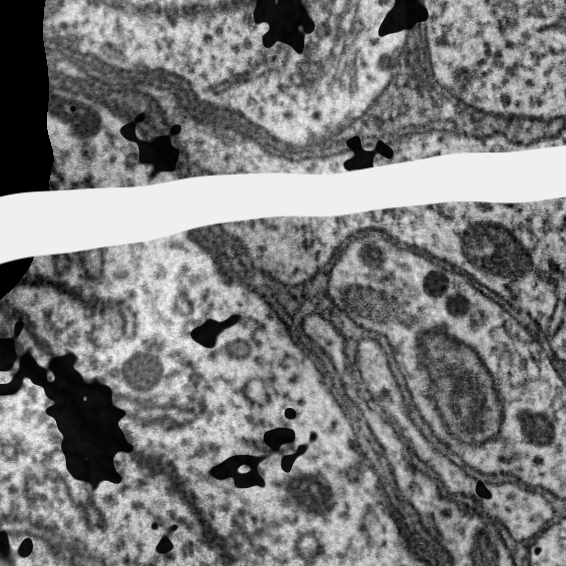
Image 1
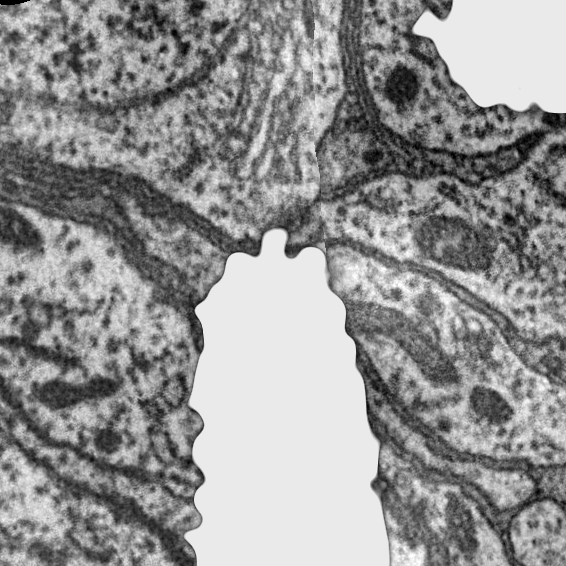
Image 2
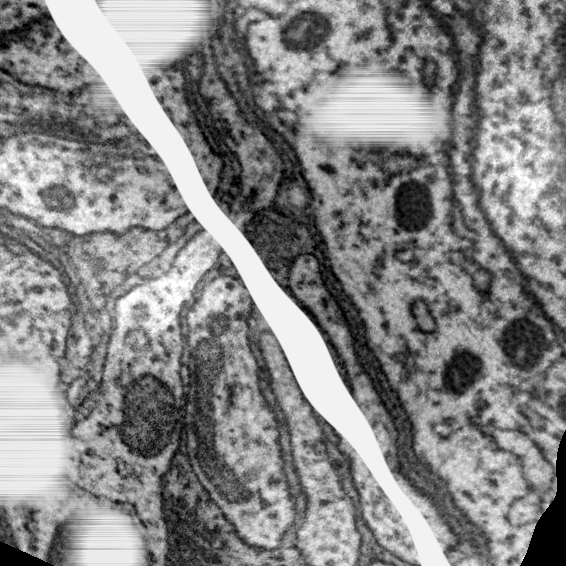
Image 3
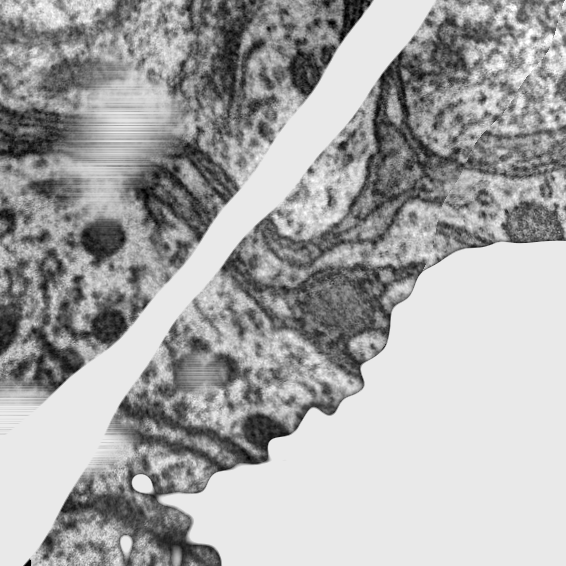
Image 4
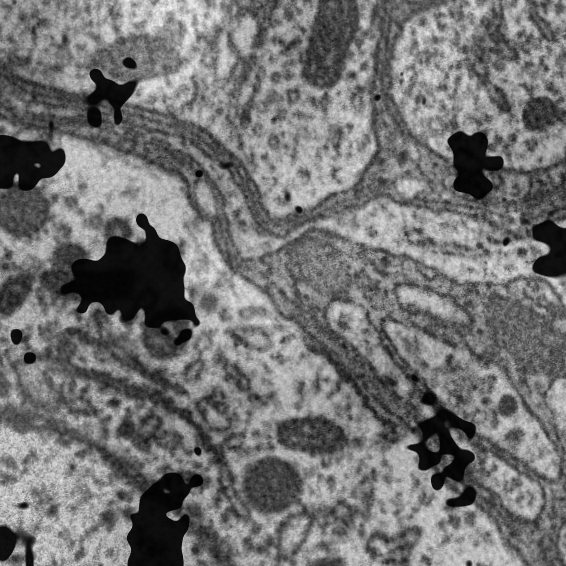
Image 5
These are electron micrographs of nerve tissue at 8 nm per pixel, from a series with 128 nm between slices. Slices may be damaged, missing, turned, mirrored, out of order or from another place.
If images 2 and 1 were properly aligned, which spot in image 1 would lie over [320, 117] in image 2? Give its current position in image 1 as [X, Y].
[380, 71]

